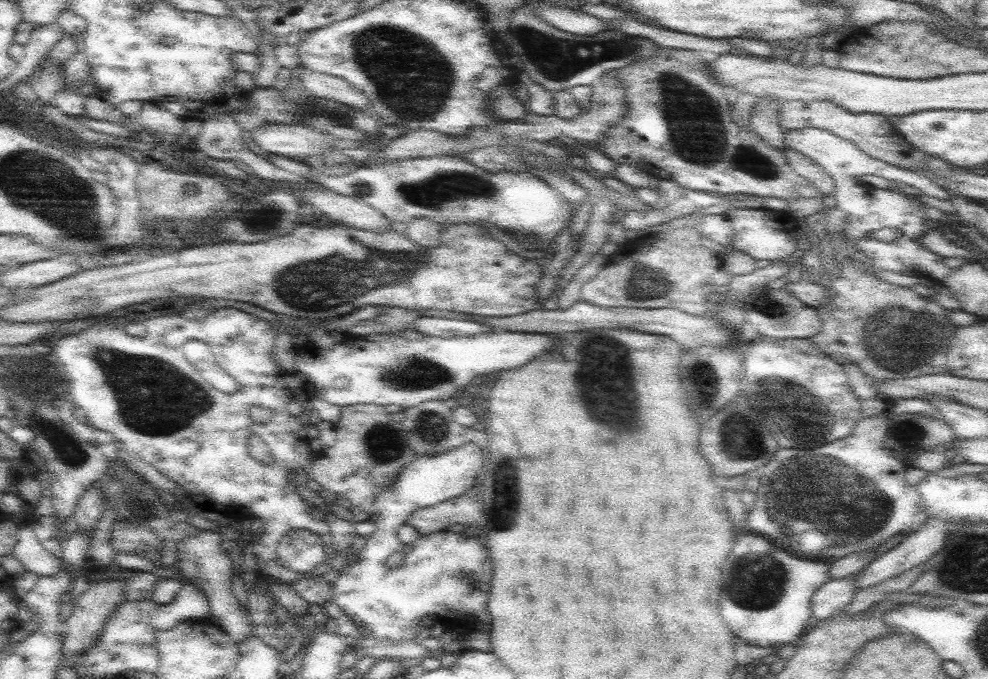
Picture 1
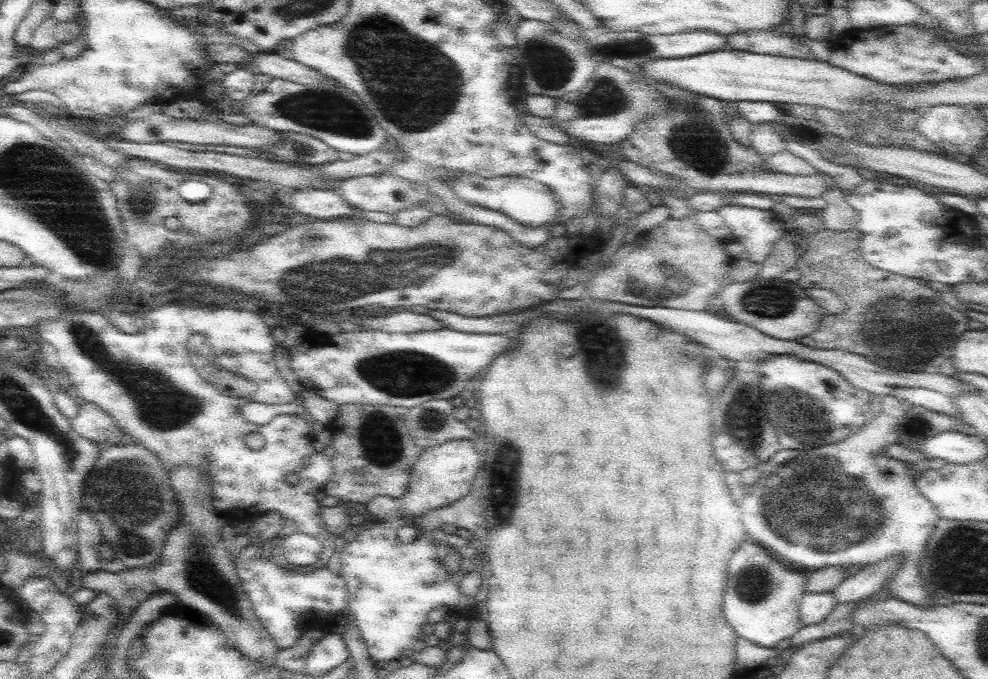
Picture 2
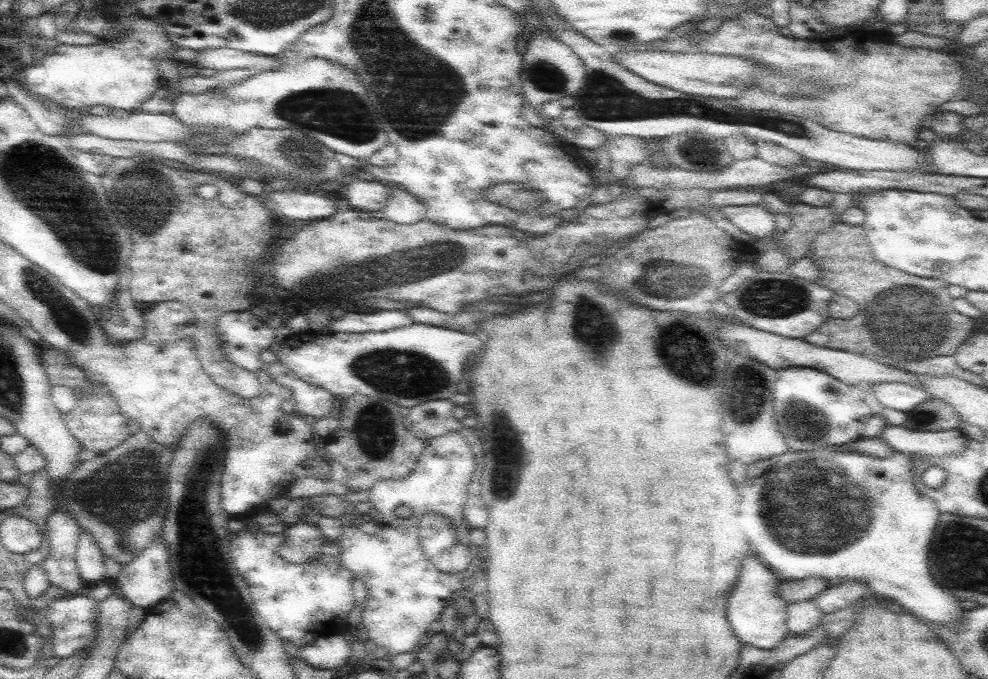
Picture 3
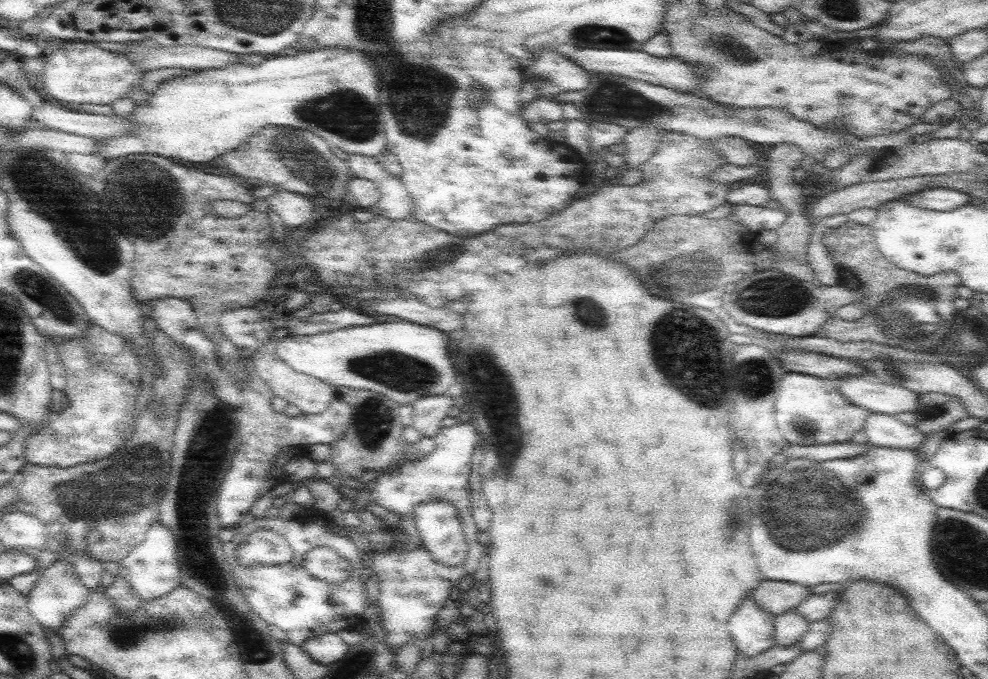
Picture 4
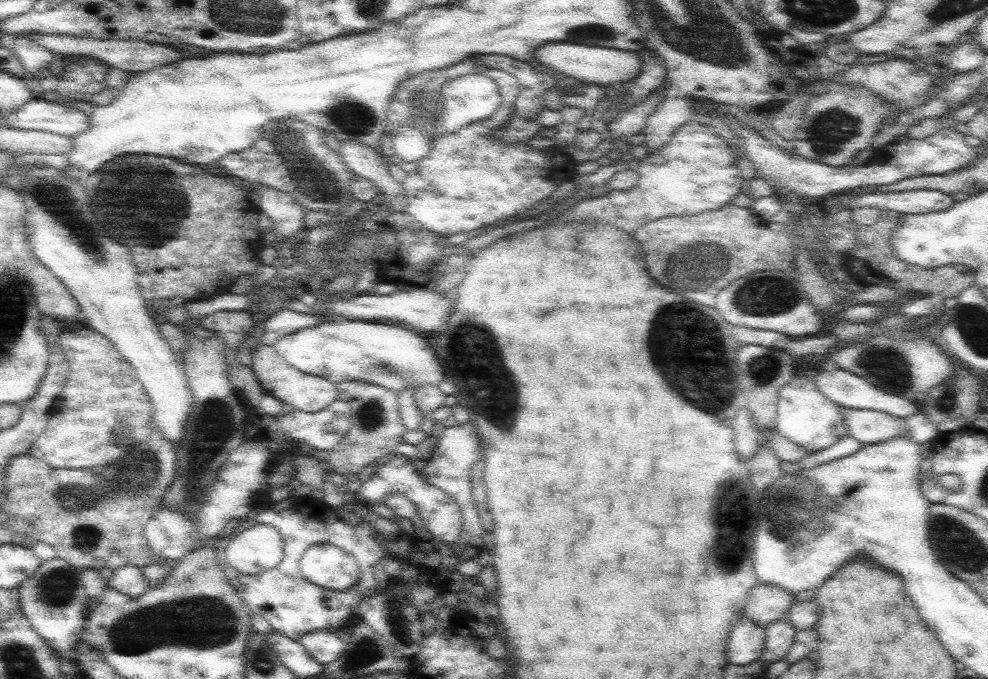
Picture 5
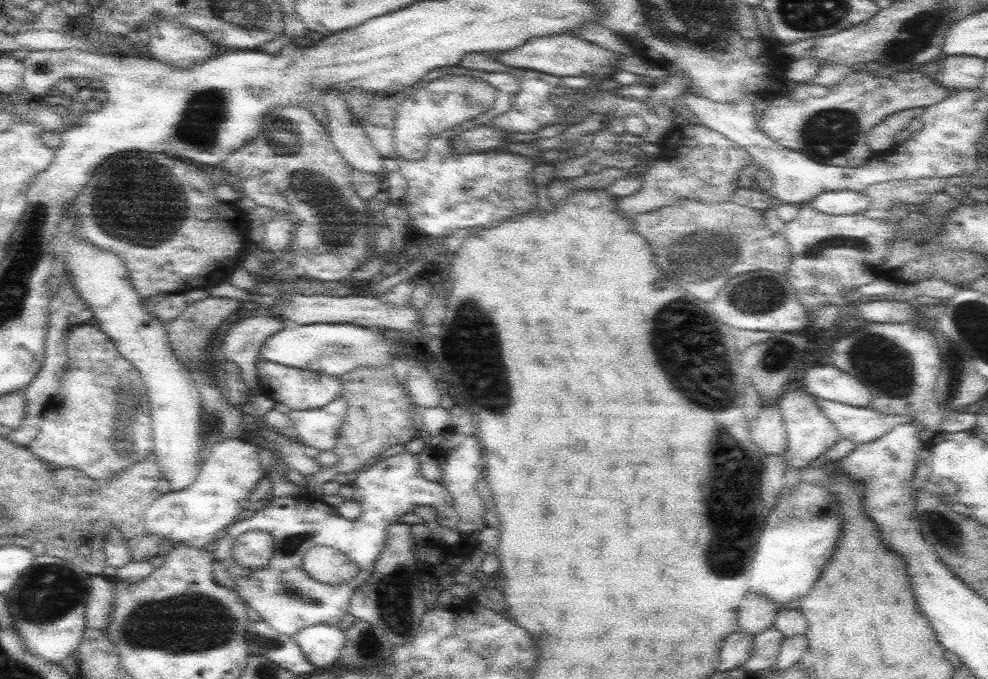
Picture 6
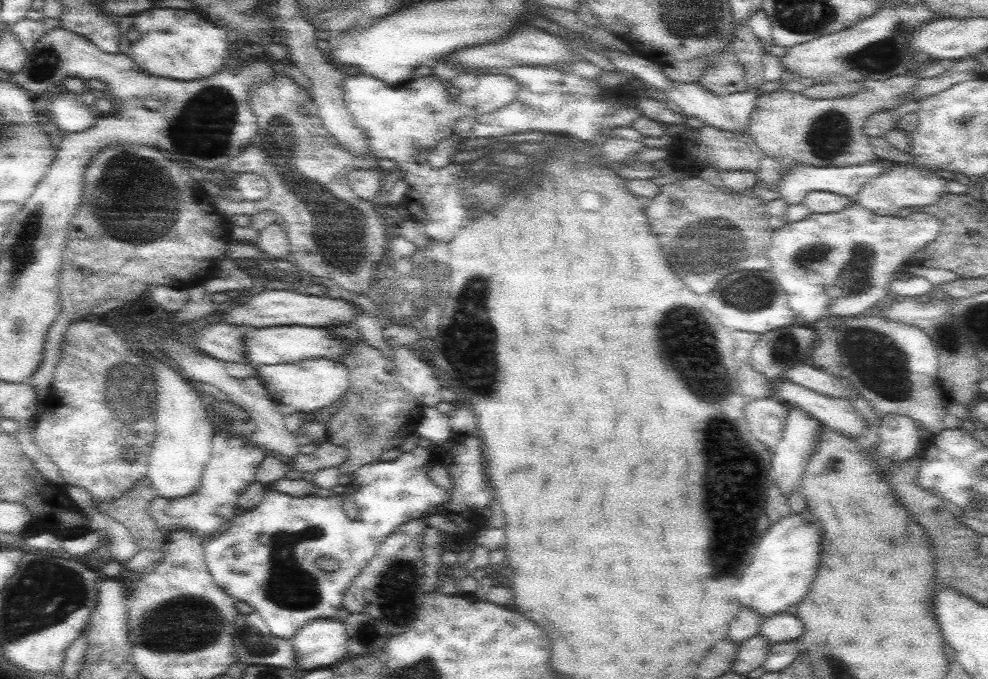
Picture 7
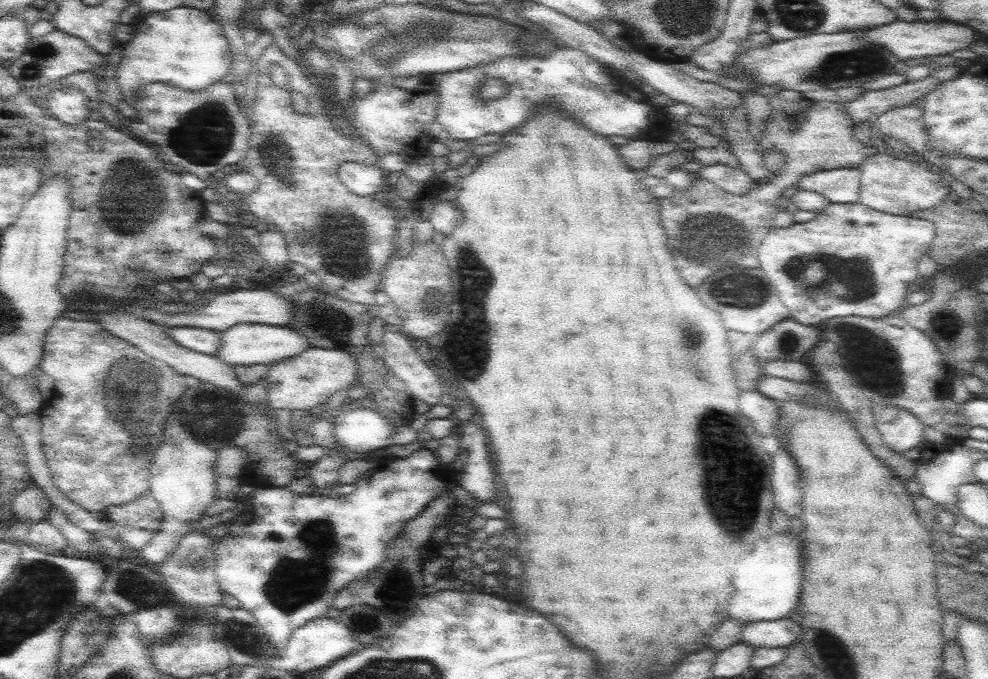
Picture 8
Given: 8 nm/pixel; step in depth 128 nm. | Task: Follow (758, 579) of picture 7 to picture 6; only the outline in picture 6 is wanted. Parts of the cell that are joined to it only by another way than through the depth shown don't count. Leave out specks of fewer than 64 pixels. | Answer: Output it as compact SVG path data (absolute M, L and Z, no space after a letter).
M801 482L793 490L785 488L778 498L776 508L772 508L773 510L766 514L766 524L760 534L758 550L755 551L755 557L751 562L749 593L763 595L774 600L781 608L787 608L788 602L805 598L814 589L842 535L840 530L843 530L843 522L838 516L840 505L835 498L835 493L830 488L826 489L813 483Z

